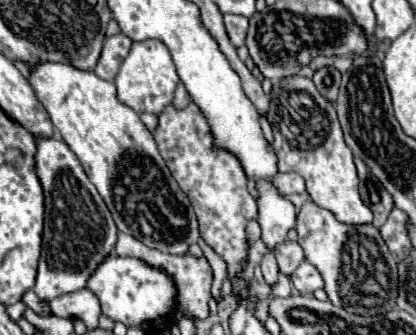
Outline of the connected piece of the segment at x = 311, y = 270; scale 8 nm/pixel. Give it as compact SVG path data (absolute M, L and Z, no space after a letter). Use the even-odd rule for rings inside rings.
M307 260L293 272L291 280L301 294L313 294L317 288L323 288L323 278L321 278L319 270L313 264L309 264Z

